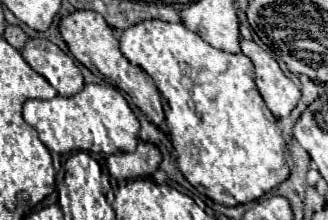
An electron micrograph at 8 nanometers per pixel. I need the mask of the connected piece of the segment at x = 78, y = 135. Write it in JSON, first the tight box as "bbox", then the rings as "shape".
{"bbox":[24,81,140,156],"shape":[[[102,81],[84,86],[82,92],[52,100],[28,100],[24,104],[26,122],[36,128],[40,140],[50,152],[68,154],[74,151],[95,152],[108,156],[118,152],[132,152],[138,144],[140,122],[130,110],[126,98],[114,86]]]}

